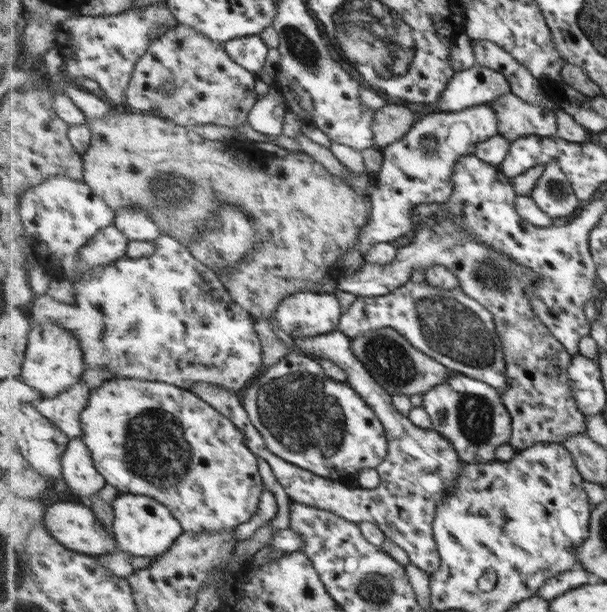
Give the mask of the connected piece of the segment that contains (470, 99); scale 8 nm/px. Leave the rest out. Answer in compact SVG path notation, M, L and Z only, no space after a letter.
M477 63L455 74L437 100L438 110L461 112L473 106L490 104L504 94L512 94L510 79L498 70Z

